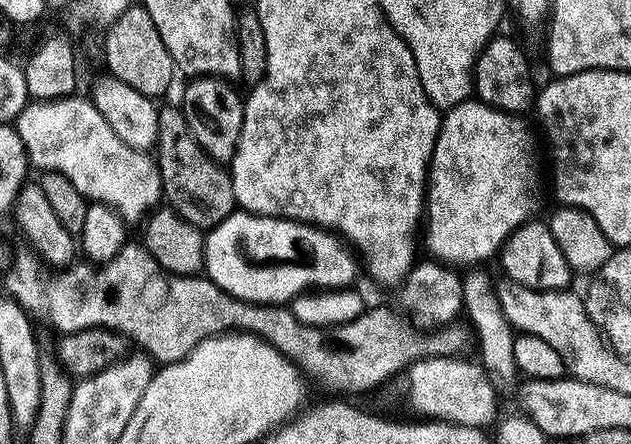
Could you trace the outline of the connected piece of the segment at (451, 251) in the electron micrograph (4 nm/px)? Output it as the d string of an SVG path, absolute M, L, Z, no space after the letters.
M477 99L467 100L444 116L427 177L425 235L427 231L427 251L432 260L455 269L487 265L502 252L518 227L538 216L535 143L520 119Z

